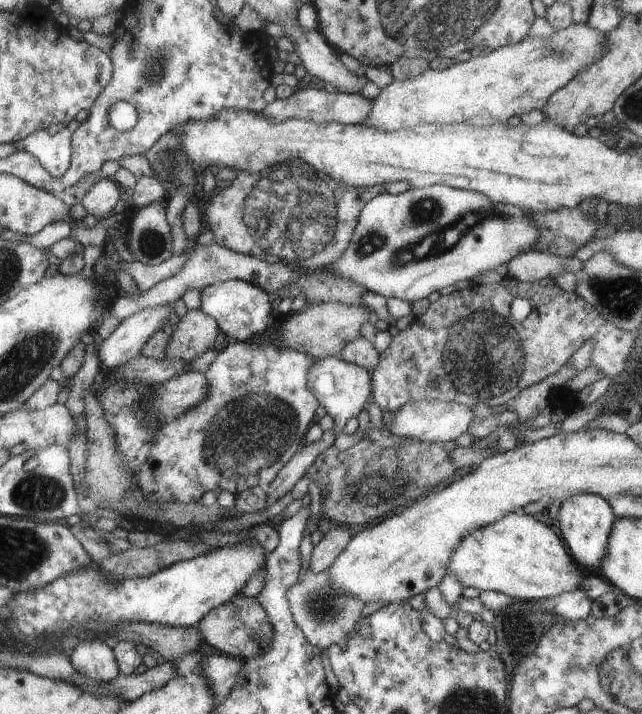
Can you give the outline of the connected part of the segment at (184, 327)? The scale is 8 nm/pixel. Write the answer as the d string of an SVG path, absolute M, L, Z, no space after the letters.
M191 309L178 318L165 345L165 357L189 363L213 347L217 338L217 325L201 309Z

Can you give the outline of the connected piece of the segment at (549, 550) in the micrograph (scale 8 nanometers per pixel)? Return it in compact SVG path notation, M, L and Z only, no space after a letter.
M520 511L505 514L503 518L499 518L493 524L471 530L451 552L446 572L453 574L463 589L471 586L478 591L495 591L507 594L511 598L525 598L525 600L531 600L531 598L537 600L537 598L565 594L571 588L579 589L579 584L583 582L577 568L569 560L569 554L567 554L563 542L559 540L559 536L555 536L555 532L551 528L543 526L541 522L537 522L531 516L521 514Z

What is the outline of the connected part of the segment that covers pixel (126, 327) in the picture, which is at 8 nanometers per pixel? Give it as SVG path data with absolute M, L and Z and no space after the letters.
M165 304L153 310L145 308L120 320L109 336L99 339L97 358L101 370L115 368L137 357L149 336L162 328L171 310L172 305Z

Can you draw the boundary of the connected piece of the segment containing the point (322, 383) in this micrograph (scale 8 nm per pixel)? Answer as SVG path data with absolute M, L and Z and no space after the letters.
M323 356L316 358L315 364L307 370L307 384L319 398L321 406L326 410L333 420L333 438L341 432L343 425L349 418L356 417L357 412L363 408L363 402L369 398L369 374L367 370L355 364L343 362L338 357Z

